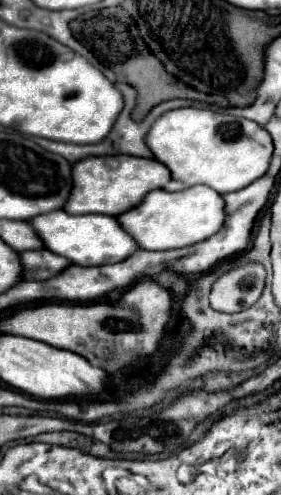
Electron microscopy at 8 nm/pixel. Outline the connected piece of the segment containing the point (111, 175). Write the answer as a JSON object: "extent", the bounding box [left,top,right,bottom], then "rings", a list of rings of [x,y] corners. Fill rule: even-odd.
{"extent":[63,156,171,216],"rings":[[[87,156],[73,164],[73,188],[71,198],[67,198],[67,206],[63,210],[67,214],[107,214],[117,216],[127,212],[129,208],[137,206],[143,196],[151,190],[163,188],[171,174],[167,166],[153,158],[137,158],[137,156]]]}

